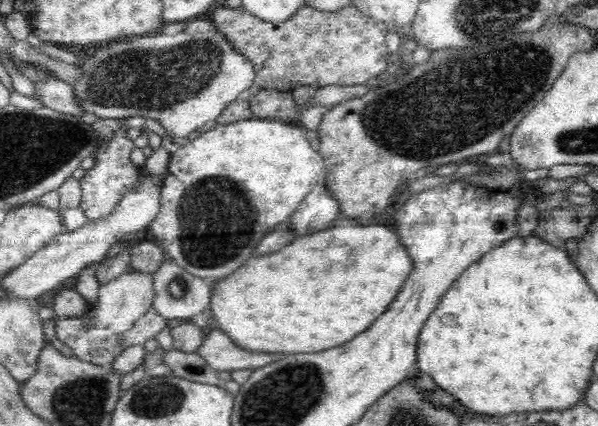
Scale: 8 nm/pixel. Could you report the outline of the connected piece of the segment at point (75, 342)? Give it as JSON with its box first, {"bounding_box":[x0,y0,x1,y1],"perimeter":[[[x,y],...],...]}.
{"bounding_box":[56,270,154,366],"perimeter":[[[134,270],[126,271],[119,278],[100,285],[95,302],[89,304],[87,315],[82,317],[60,317],[56,322],[56,339],[73,351],[78,359],[99,366],[110,366],[113,360],[126,348],[119,338],[135,327],[137,320],[144,315],[154,300],[153,274],[143,274]]]}

